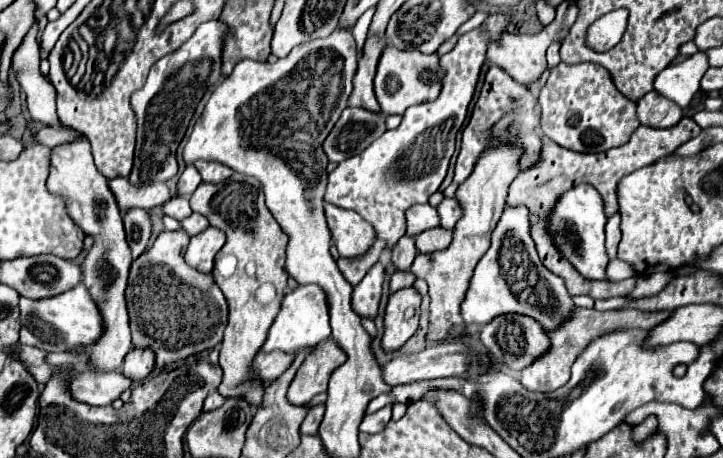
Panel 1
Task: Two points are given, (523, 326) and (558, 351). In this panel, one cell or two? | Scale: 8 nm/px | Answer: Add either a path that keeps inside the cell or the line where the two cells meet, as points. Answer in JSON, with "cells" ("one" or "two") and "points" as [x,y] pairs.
{"cells":"two","points":[[521,371],[530,366],[541,354],[544,354],[544,351],[548,350],[550,341],[548,341],[546,331]]}

